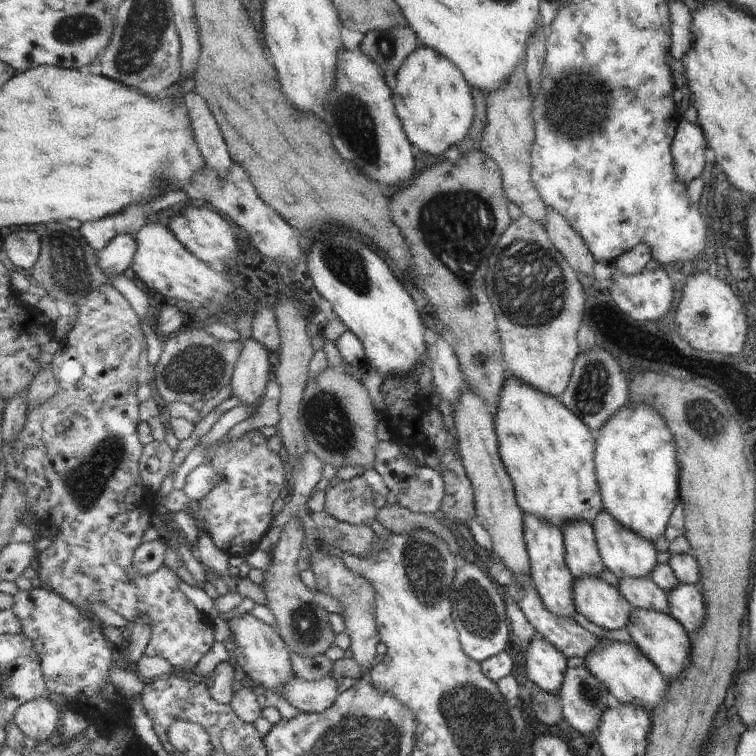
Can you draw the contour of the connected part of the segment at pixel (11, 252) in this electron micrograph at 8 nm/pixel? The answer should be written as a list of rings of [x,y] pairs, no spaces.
[[[18,231],[4,240],[7,258],[19,268],[31,270],[40,257],[41,233],[37,231]]]

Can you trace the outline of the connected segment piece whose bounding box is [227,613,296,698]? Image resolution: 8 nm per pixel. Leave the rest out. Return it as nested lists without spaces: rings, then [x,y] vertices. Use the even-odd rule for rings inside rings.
[[[251,614],[238,615],[227,620],[227,623],[234,636],[236,660],[246,675],[257,683],[257,689],[265,688],[285,698],[286,687],[296,673],[290,658],[290,650],[287,649],[282,637],[272,626],[264,624]]]

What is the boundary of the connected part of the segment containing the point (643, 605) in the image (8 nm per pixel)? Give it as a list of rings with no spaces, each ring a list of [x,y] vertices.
[[[651,578],[619,581],[619,590],[623,597],[637,609],[654,609],[656,612],[668,612],[666,592],[661,591]]]

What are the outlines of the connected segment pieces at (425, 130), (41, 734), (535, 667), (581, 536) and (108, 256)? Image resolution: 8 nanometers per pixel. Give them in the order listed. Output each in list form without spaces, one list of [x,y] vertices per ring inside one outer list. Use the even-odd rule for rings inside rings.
[[[419,44],[417,50],[405,58],[396,82],[392,88],[395,108],[411,144],[423,152],[439,154],[443,159],[442,154],[451,146],[455,148],[465,142],[475,120],[475,102],[472,86],[458,65],[435,49]]]
[[[39,698],[20,707],[14,722],[26,736],[43,742],[62,725],[62,712],[61,706],[49,698]]]
[[[533,638],[523,650],[526,652],[527,678],[547,693],[559,693],[567,673],[567,658],[551,642]]]
[[[577,522],[562,530],[566,542],[566,562],[577,579],[599,577],[606,565],[600,556],[598,541],[591,524]]]
[[[121,234],[96,256],[98,266],[111,278],[113,275],[123,274],[127,268],[132,268],[137,254],[137,237]]]

